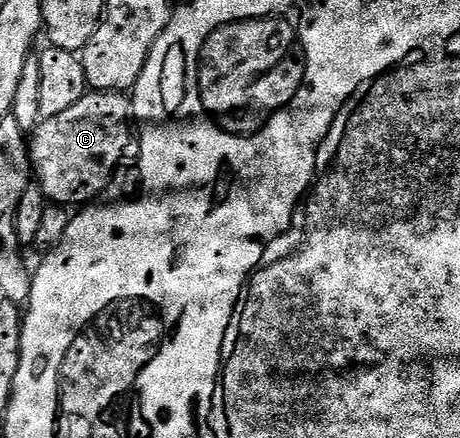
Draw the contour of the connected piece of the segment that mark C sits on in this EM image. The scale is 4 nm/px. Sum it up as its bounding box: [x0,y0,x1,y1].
[30,92,140,208]

